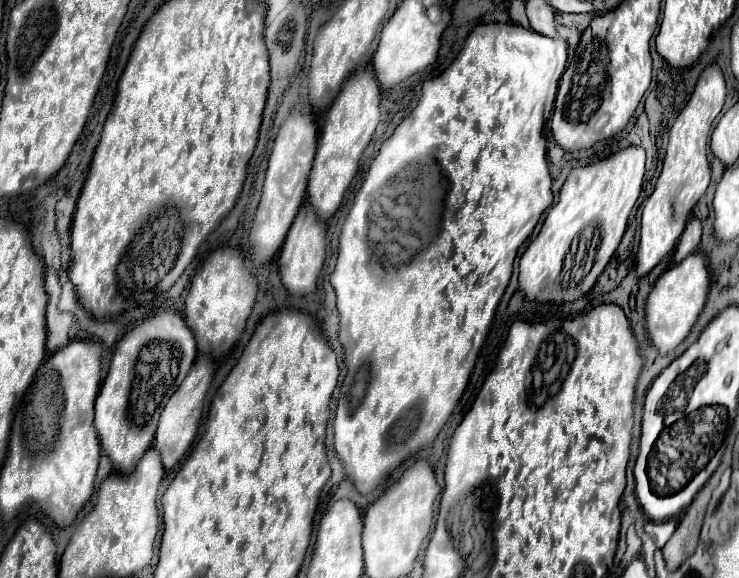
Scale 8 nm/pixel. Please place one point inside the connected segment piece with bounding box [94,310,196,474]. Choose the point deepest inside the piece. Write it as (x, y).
(150, 361)

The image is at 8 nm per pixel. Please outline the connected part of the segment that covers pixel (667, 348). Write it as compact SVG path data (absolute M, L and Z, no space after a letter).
M700 252L690 254L684 262L666 270L654 284L652 292L646 298L646 330L652 344L662 356L672 352L690 332L698 320L710 286L710 274L706 268L706 258Z

